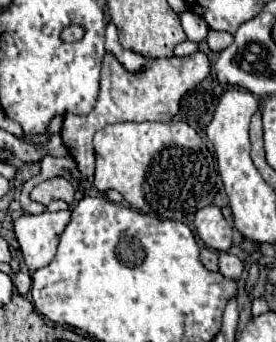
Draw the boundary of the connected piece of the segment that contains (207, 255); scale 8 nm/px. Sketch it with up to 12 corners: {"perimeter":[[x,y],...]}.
{"perimeter":[[201,248],[201,262],[217,270],[217,252]]}

